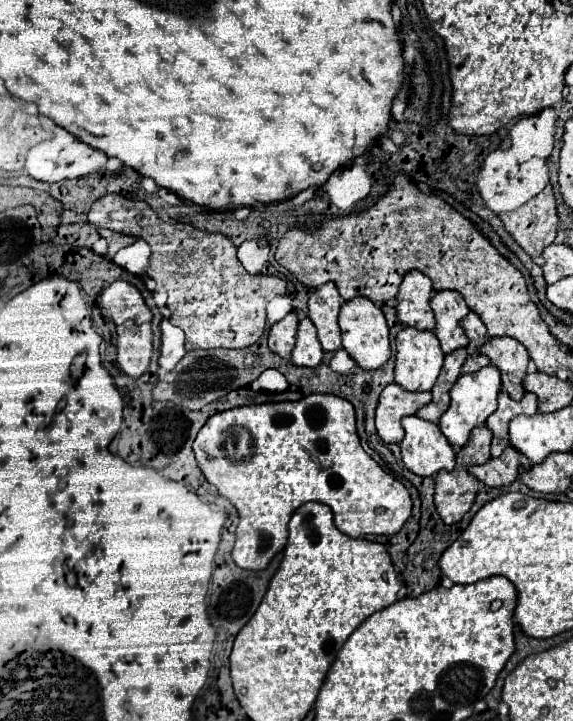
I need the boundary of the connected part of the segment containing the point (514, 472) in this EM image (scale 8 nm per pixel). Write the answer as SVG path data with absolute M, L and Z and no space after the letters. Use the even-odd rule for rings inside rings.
M488 459L484 465L470 467L470 473L488 487L500 487L510 485L518 477L518 467L506 465L502 463L502 459Z

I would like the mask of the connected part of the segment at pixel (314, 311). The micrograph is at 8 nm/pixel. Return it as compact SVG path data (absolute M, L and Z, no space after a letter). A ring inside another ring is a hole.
M332 281L318 287L308 299L308 317L318 329L318 339L324 351L338 351L342 347L340 325L338 325L340 307L342 307L342 297Z

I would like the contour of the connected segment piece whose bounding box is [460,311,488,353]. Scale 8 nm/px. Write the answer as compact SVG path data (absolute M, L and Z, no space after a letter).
M470 311L470 313L460 321L460 325L466 329L466 335L468 335L468 339L470 339L468 351L470 351L470 353L476 353L478 347L484 345L486 339L488 339L488 333L486 333L486 327L484 327L482 319L480 319L474 311Z

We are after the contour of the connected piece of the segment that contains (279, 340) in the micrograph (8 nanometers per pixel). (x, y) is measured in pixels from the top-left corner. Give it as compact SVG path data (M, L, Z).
M290 311L282 321L274 323L270 327L268 335L268 347L278 353L284 359L290 359L292 347L296 343L296 333L298 333L298 315L296 311Z

